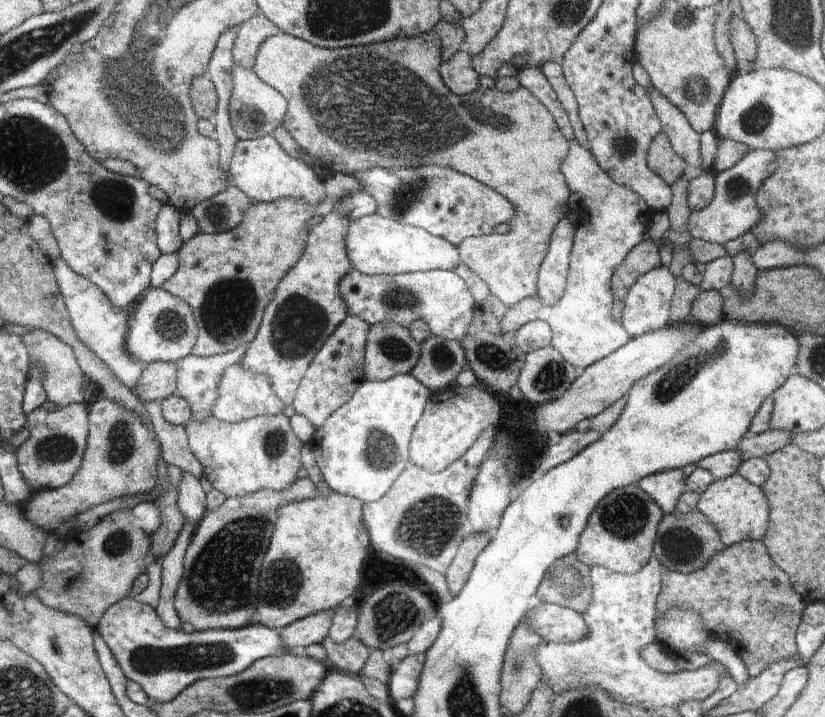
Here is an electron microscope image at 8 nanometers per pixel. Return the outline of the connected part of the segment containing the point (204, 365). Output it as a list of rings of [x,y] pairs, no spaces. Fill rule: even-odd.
[[[248,345],[240,346],[240,348],[223,355],[198,357],[190,354],[175,362],[176,366],[178,366],[178,390],[176,390],[175,395],[188,400],[192,410],[191,420],[198,422],[198,420],[204,420],[206,416],[213,416],[212,408],[214,408],[214,400],[218,398],[218,382],[222,378],[222,372],[226,372],[228,366],[239,363],[242,360]]]

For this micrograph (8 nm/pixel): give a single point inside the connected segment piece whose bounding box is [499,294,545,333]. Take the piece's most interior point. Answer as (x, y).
(526, 310)

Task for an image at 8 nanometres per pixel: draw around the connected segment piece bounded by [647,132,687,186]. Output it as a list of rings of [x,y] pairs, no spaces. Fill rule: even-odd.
[[[664,132],[652,139],[647,152],[647,164],[668,186],[684,176],[684,168],[687,166],[685,160],[672,148],[668,135]]]

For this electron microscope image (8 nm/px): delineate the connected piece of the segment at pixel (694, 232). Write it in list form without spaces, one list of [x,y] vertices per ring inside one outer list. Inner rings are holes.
[[[752,149],[732,167],[715,174],[715,193],[710,204],[699,211],[691,211],[688,232],[694,239],[702,239],[719,245],[726,244],[738,236],[746,234],[763,219],[756,204],[756,195],[766,177],[766,168],[775,160],[775,152],[766,149]]]

